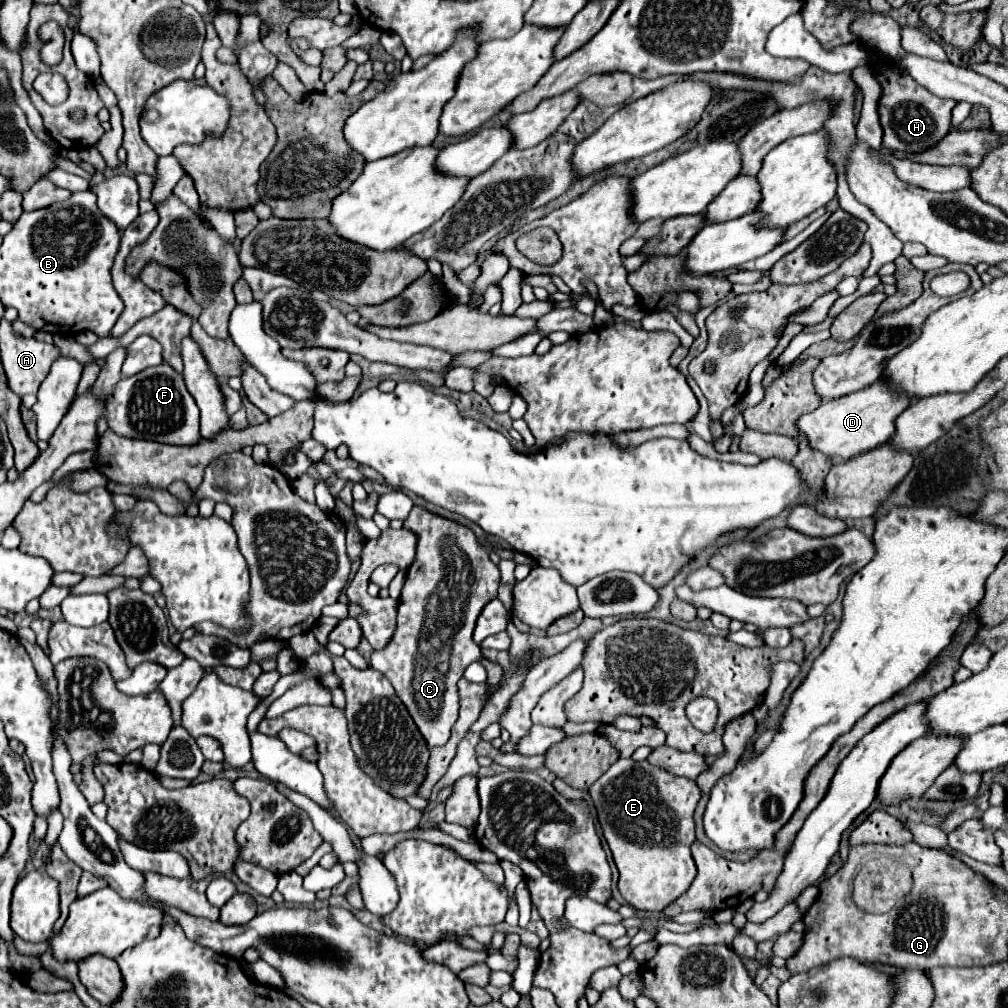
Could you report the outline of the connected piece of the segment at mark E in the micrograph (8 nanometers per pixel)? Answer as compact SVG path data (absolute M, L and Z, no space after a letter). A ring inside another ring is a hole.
M620 758L612 764L600 780L588 790L592 804L598 814L602 834L612 850L616 868L620 872L618 890L628 904L646 912L662 912L670 902L674 902L696 878L696 866L690 854L690 844L694 836L694 808L700 800L700 790L696 782L680 776L672 776L650 762L636 762L632 758Z

